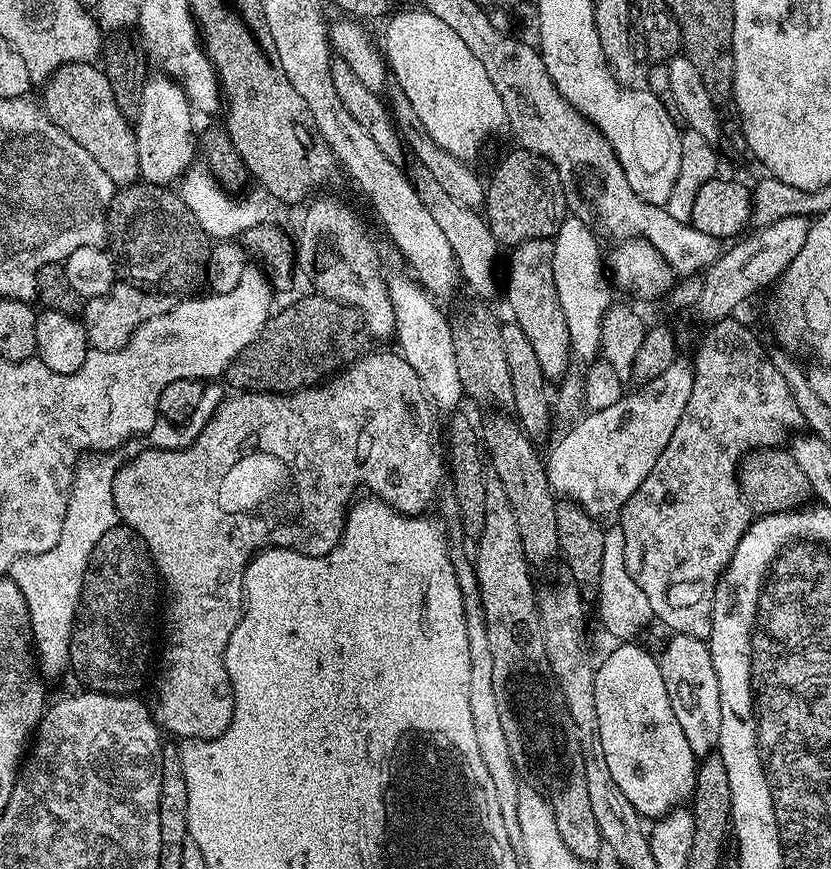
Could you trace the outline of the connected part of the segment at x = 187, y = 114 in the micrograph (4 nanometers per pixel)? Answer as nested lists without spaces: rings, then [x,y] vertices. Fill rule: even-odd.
[[[149,75],[146,90],[142,90],[142,106],[138,106],[134,121],[140,180],[165,186],[179,181],[193,165],[195,160],[192,159],[196,156],[196,136],[192,133],[192,103],[188,101],[183,87],[171,75],[168,76]]]

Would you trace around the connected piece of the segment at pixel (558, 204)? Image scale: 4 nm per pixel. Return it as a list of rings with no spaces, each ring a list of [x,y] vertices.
[[[519,146],[513,149],[497,166],[492,181],[487,181],[483,206],[488,229],[501,246],[515,246],[534,238],[546,240],[555,237],[570,211],[566,184],[556,173],[556,167],[530,150]]]

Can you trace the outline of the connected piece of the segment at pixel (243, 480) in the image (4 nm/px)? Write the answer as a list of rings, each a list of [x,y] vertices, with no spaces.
[[[376,352],[373,356],[365,354],[351,365],[350,370],[335,373],[323,381],[322,386],[297,390],[291,394],[277,394],[267,390],[244,390],[239,394],[232,394],[236,396],[230,397],[209,418],[208,425],[197,434],[193,444],[188,444],[185,448],[152,448],[149,452],[138,453],[129,464],[121,463],[117,467],[114,478],[116,515],[137,532],[142,542],[146,542],[161,581],[164,584],[172,581],[171,586],[166,588],[166,596],[172,601],[168,604],[168,633],[164,636],[164,669],[161,670],[160,681],[156,684],[156,701],[151,701],[150,704],[152,719],[165,733],[173,732],[176,736],[184,736],[180,738],[185,741],[213,740],[228,729],[228,723],[234,714],[234,690],[230,674],[224,665],[224,651],[230,642],[230,634],[234,634],[236,629],[232,612],[240,614],[244,611],[244,571],[248,561],[257,552],[265,548],[289,548],[303,556],[330,554],[330,550],[334,550],[334,546],[338,546],[342,538],[349,507],[357,495],[352,484],[360,483],[376,499],[385,500],[395,512],[404,516],[421,515],[427,509],[424,507],[431,502],[432,495],[433,500],[437,495],[440,460],[436,457],[436,428],[432,425],[431,414],[428,413],[430,404],[424,395],[424,387],[418,374],[414,374],[414,366],[410,366],[410,362],[406,362],[403,356],[392,352]]]

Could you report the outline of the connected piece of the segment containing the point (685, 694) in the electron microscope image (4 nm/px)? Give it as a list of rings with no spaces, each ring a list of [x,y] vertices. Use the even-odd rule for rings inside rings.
[[[693,636],[671,637],[673,640],[664,648],[664,653],[659,653],[662,682],[666,682],[666,690],[670,694],[670,706],[674,706],[674,718],[678,718],[678,726],[682,726],[682,734],[686,734],[686,742],[690,742],[690,750],[697,758],[713,755],[714,749],[720,742],[720,691],[718,690],[718,674],[714,670],[712,649],[705,641]]]

